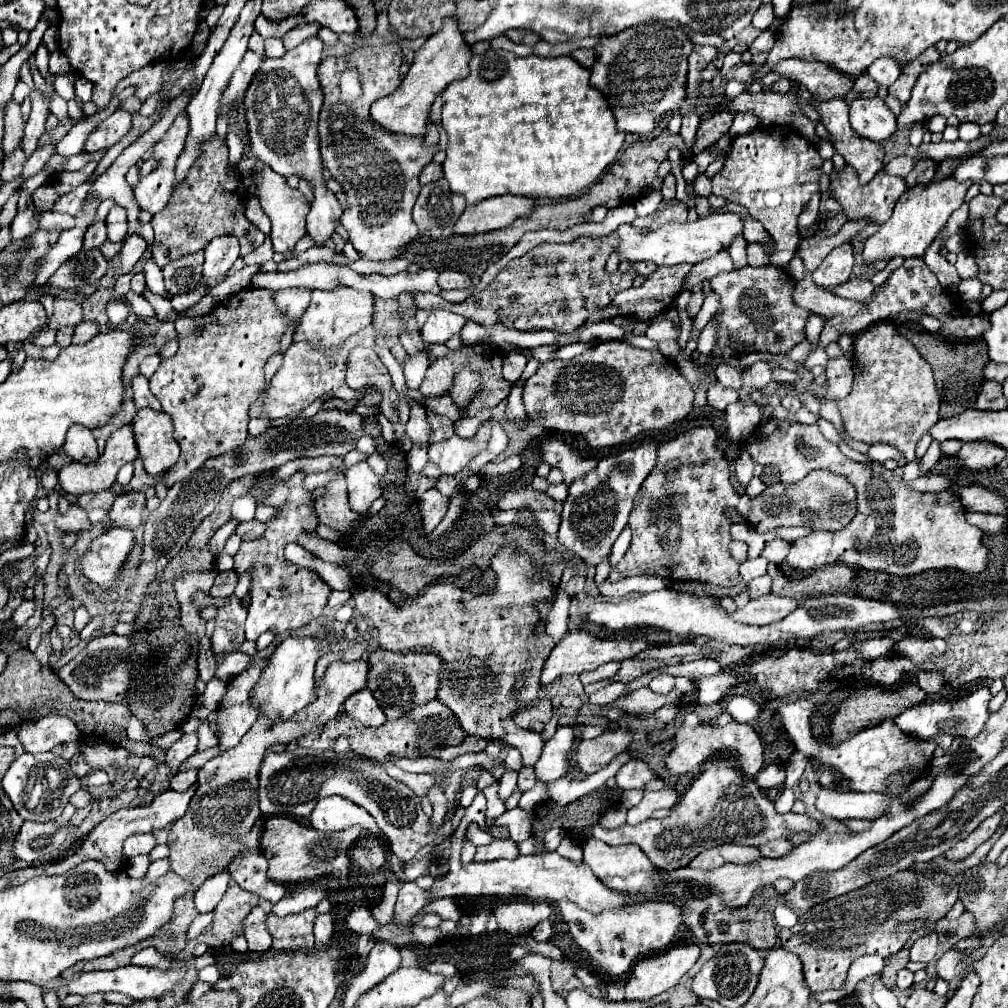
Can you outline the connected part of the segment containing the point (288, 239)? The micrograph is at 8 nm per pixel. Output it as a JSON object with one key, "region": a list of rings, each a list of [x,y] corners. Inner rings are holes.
{"region":[[[256,163],[250,173],[252,175],[242,181],[244,189],[248,191],[248,195],[258,197],[264,213],[272,221],[272,245],[274,245],[274,251],[290,257],[290,251],[296,245],[296,241],[306,235],[306,215],[310,211],[310,205],[308,205],[306,197],[298,189],[292,189],[286,183],[286,179],[282,175],[276,175],[266,163]]]}

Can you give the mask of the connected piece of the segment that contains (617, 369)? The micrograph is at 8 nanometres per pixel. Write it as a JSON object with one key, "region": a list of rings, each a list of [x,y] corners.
{"region":[[[602,341],[570,361],[542,363],[524,383],[522,401],[530,419],[540,427],[582,435],[592,447],[612,447],[630,441],[638,433],[658,431],[684,419],[692,411],[694,391],[678,371],[676,363],[664,357],[658,349],[644,351],[626,341]]]}

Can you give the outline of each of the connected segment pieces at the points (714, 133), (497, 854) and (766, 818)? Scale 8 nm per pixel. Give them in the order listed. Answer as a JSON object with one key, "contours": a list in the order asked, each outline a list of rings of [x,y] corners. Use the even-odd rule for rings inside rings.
{"contours":[[[[720,111],[714,117],[702,121],[700,127],[698,127],[698,135],[696,135],[698,139],[696,139],[696,145],[694,145],[696,147],[694,155],[698,151],[704,151],[706,147],[710,147],[712,143],[716,143],[724,133],[728,133],[732,121],[734,121],[734,113],[730,113],[730,111]]],[[[494,839],[490,845],[478,847],[474,861],[484,863],[484,861],[496,861],[496,859],[516,859],[518,849],[512,839]]],[[[724,757],[718,761],[706,763],[704,773],[690,785],[682,795],[680,803],[672,807],[670,815],[664,819],[646,819],[640,825],[622,825],[618,829],[592,827],[592,835],[602,839],[608,845],[638,845],[656,869],[674,871],[686,867],[700,851],[710,845],[720,843],[740,843],[750,847],[760,847],[772,839],[790,839],[800,833],[814,835],[822,829],[822,821],[816,821],[808,815],[784,813],[780,815],[766,797],[760,795],[754,779],[744,779],[736,769],[732,759]]]]}

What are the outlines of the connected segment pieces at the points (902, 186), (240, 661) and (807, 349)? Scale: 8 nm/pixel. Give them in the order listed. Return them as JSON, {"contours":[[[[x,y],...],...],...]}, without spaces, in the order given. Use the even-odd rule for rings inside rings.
{"contours":[[[[846,165],[842,173],[836,169],[830,175],[830,185],[834,189],[834,199],[838,199],[842,203],[844,213],[850,215],[850,219],[864,219],[864,217],[868,217],[872,223],[886,223],[886,219],[892,215],[894,203],[908,189],[904,179],[892,177],[892,175],[884,175],[882,171],[876,173],[876,177],[868,185],[862,185],[858,181],[858,177],[856,177],[856,171],[850,165]]],[[[232,653],[232,655],[228,655],[226,659],[224,659],[224,663],[218,667],[218,671],[216,671],[216,677],[220,679],[220,681],[230,681],[230,679],[234,679],[238,673],[242,673],[246,667],[248,667],[248,663],[250,663],[250,657],[248,655],[244,655],[244,653]]],[[[804,339],[802,343],[798,343],[798,345],[788,353],[788,359],[792,359],[794,363],[804,363],[814,349],[816,349],[816,347],[812,347],[812,345]]]]}

